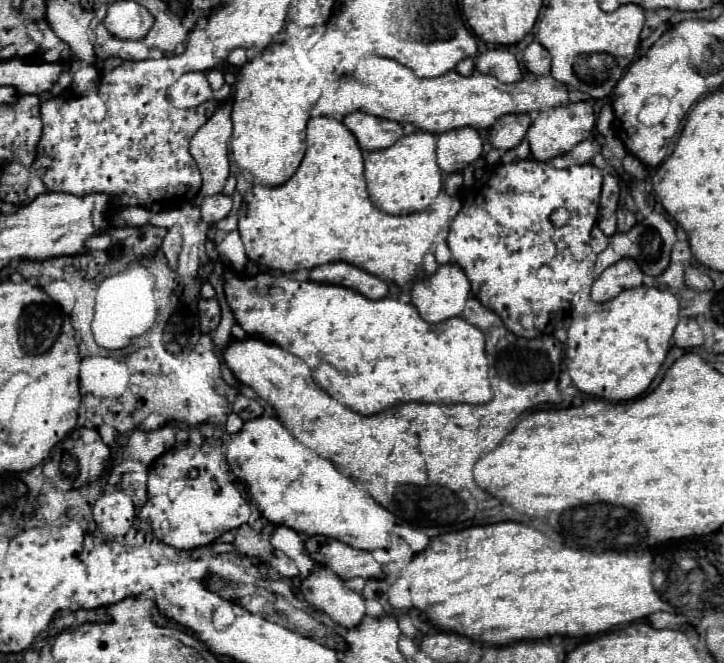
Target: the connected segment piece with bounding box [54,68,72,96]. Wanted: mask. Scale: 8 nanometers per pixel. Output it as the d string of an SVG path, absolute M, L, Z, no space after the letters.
M68 68L66 70L62 70L62 74L60 74L60 78L58 78L58 82L54 84L54 95L59 96L63 93L63 91L68 88L72 84L72 75L68 72Z

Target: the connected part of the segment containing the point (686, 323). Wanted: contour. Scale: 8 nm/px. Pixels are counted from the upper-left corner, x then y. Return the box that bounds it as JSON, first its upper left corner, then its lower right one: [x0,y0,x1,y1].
[674,318,704,348]

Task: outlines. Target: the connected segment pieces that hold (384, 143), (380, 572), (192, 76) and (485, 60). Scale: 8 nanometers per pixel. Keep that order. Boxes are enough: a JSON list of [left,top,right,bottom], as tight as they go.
[[342,112,402,150],[308,536,386,580],[170,72,214,108],[476,46,522,82]]

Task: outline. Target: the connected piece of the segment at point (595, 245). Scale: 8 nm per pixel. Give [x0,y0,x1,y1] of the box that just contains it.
[590,226,608,254]

